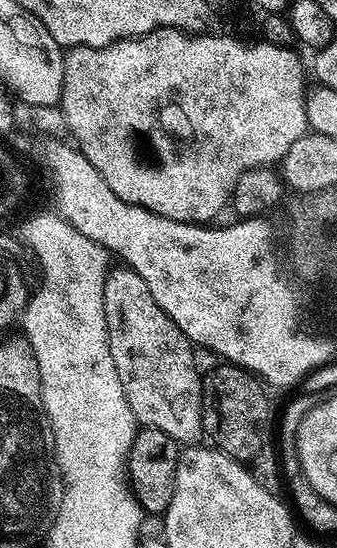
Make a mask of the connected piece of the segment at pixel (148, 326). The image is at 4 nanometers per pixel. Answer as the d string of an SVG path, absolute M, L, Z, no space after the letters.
M127 267L109 270L104 285L104 315L109 352L129 408L139 426L159 429L180 445L195 444L202 435L202 375L196 367L195 346L185 333L155 303L148 285Z

